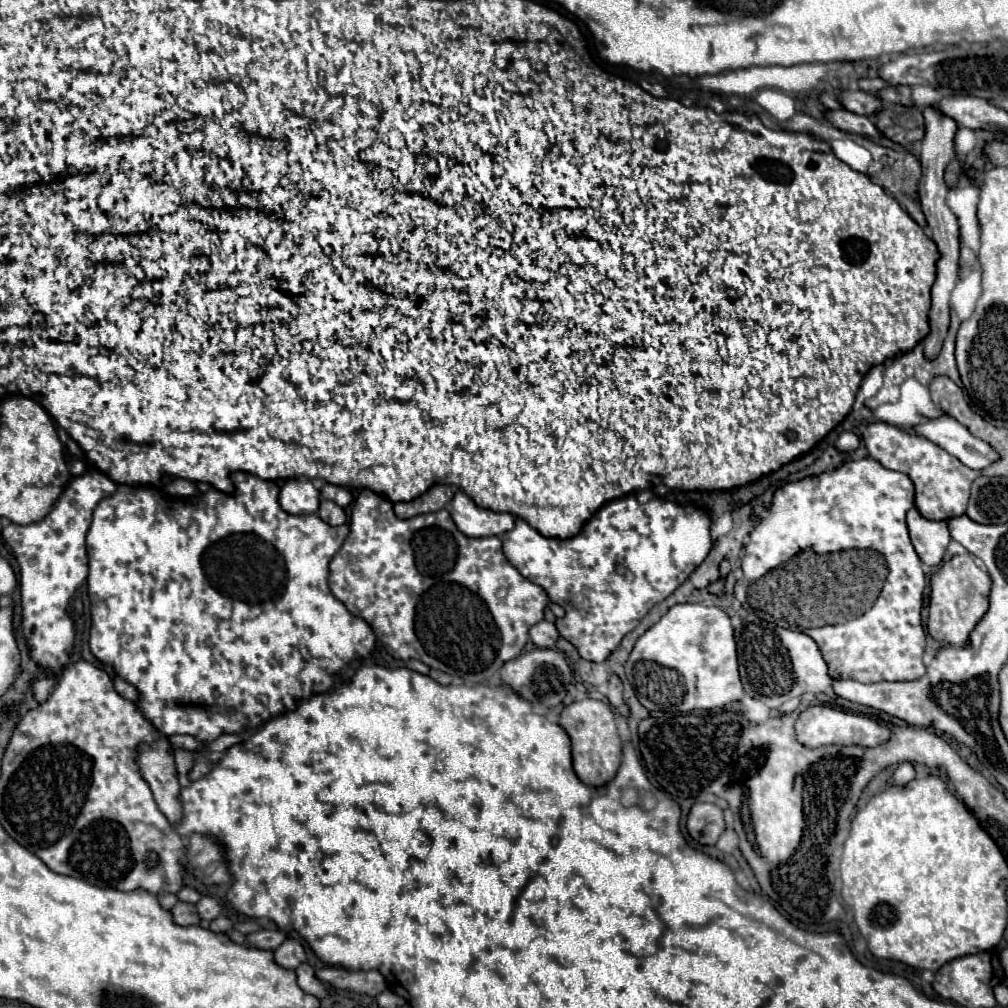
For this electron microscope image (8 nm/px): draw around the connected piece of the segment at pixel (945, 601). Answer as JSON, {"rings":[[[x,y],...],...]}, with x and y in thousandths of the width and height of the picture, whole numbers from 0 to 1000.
{"rings":[[[963,550],[945,552],[936,558],[934,563],[924,571],[924,595],[922,595],[922,629],[938,639],[957,641],[961,635],[961,627],[975,613],[981,601],[981,585],[983,573],[977,565],[967,560]]]}

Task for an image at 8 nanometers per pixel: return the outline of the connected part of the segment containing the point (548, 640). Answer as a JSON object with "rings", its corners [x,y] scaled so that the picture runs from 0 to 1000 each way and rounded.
{"rings":[[[537,615],[525,623],[525,635],[535,643],[549,643],[553,633],[555,633],[555,627],[553,627],[551,619],[547,619],[543,615]]]}

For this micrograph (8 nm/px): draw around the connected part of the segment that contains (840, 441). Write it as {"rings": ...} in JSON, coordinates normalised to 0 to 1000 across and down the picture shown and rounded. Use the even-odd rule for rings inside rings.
{"rings":[[[836,429],[830,437],[828,437],[828,444],[832,448],[846,448],[852,442],[852,435],[846,429]]]}

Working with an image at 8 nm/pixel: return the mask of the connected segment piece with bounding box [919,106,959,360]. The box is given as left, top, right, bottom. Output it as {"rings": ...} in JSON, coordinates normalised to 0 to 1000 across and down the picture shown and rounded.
{"rings":[[[920,105],[916,109],[918,115],[918,135],[914,139],[914,165],[916,165],[916,177],[912,183],[912,196],[914,196],[914,204],[916,204],[916,212],[920,216],[922,226],[926,228],[926,240],[930,242],[932,250],[934,250],[934,258],[930,260],[930,278],[924,286],[924,308],[922,308],[922,323],[924,323],[924,331],[916,337],[916,347],[918,347],[918,355],[920,357],[928,357],[934,349],[934,341],[939,333],[941,327],[941,294],[951,278],[949,268],[951,268],[951,224],[949,224],[949,216],[943,210],[943,206],[939,204],[939,183],[936,179],[936,169],[938,165],[947,157],[947,131],[949,131],[949,123],[945,119],[941,119],[939,115],[934,115],[926,105]]]}

